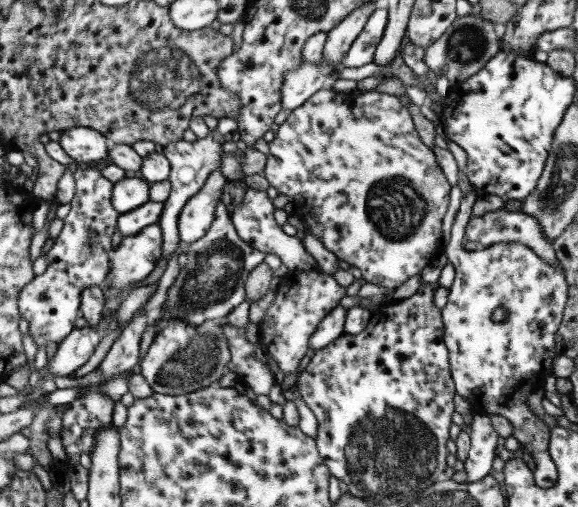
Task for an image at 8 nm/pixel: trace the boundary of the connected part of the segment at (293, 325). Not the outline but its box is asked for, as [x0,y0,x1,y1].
[258,270,347,375]

